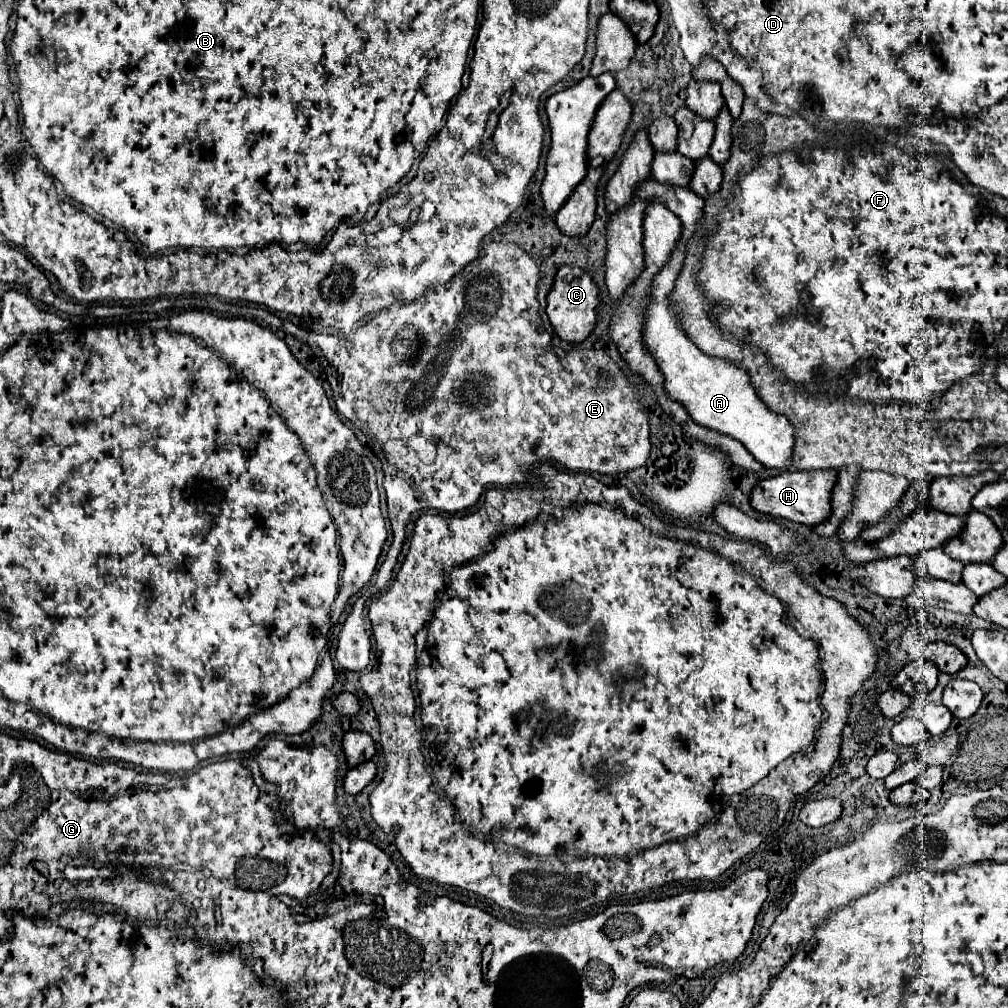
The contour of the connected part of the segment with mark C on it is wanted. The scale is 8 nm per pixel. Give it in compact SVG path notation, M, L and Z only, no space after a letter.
M560 266L554 278L554 286L548 292L548 308L546 314L550 318L550 324L554 326L556 334L566 340L566 342L584 342L596 328L596 308L598 308L600 300L598 300L598 284L594 282L594 278L586 272L586 270L578 270L578 266Z

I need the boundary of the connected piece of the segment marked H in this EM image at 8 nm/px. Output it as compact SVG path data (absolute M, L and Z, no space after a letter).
M810 470L810 472L782 472L774 478L762 480L750 496L750 504L760 514L770 514L776 518L786 518L792 522L816 526L832 514L830 494L836 484L836 470Z

